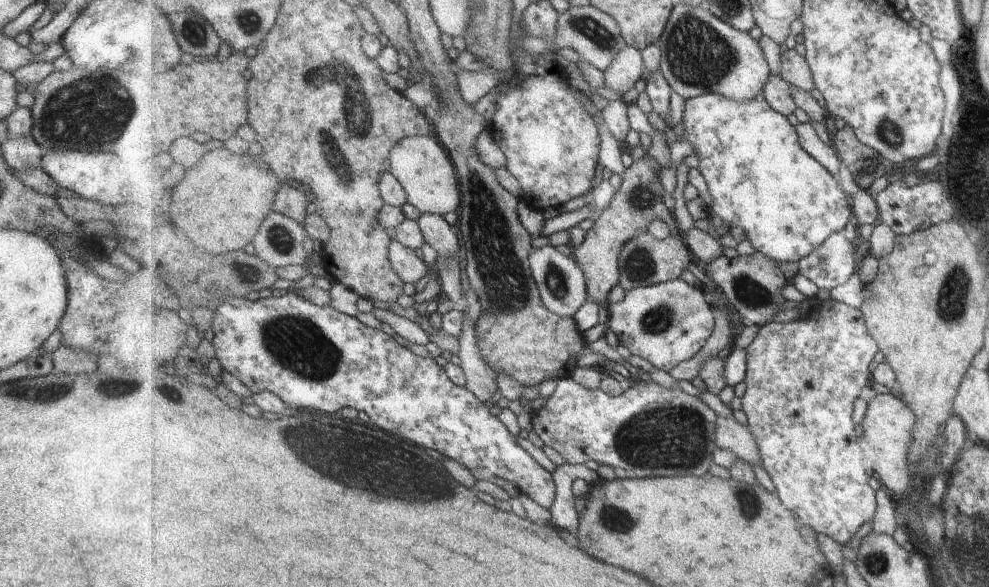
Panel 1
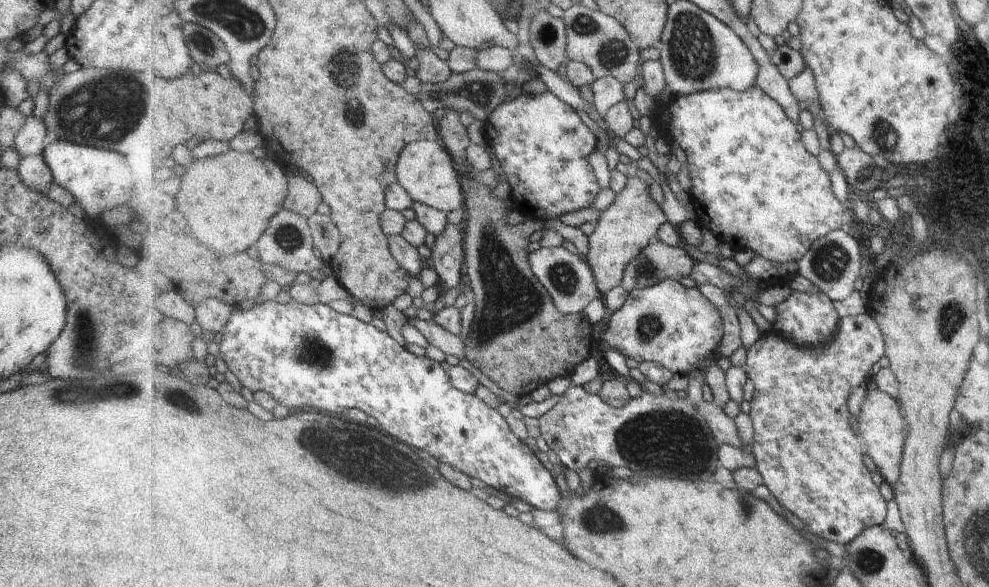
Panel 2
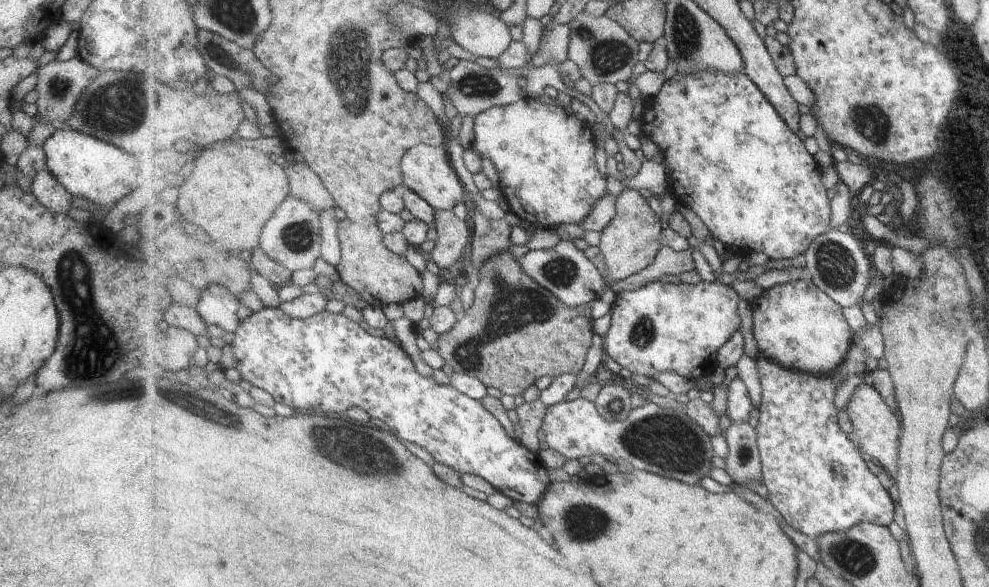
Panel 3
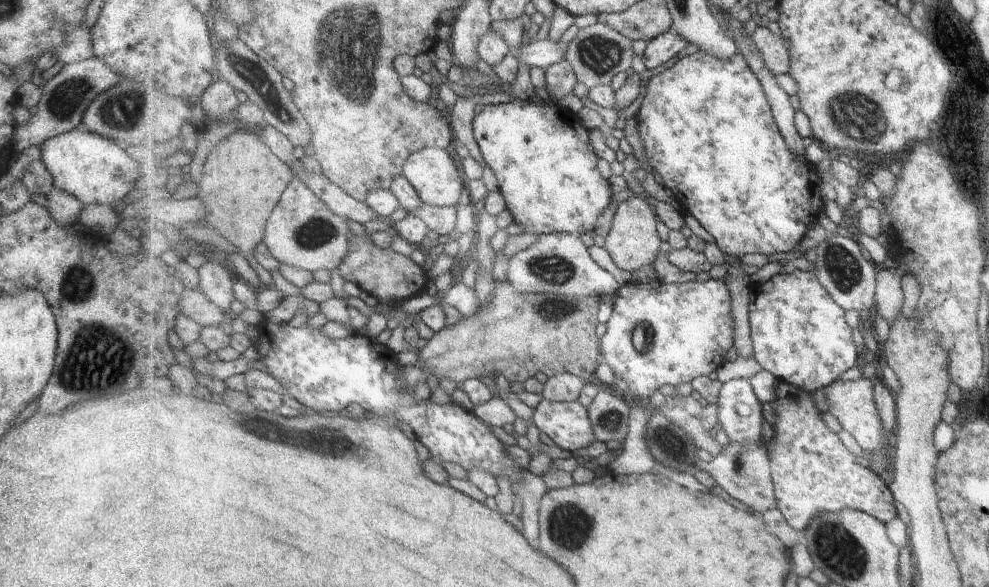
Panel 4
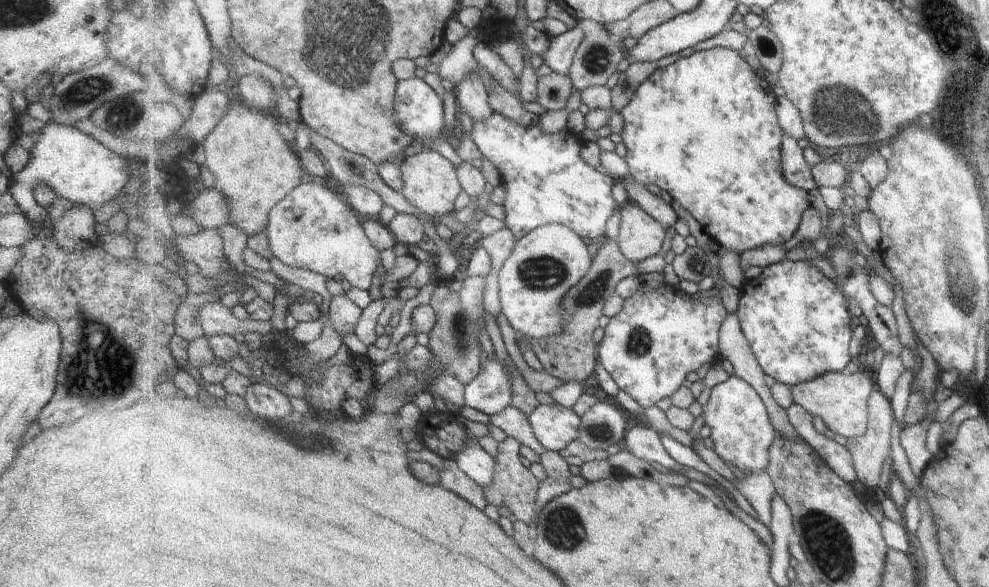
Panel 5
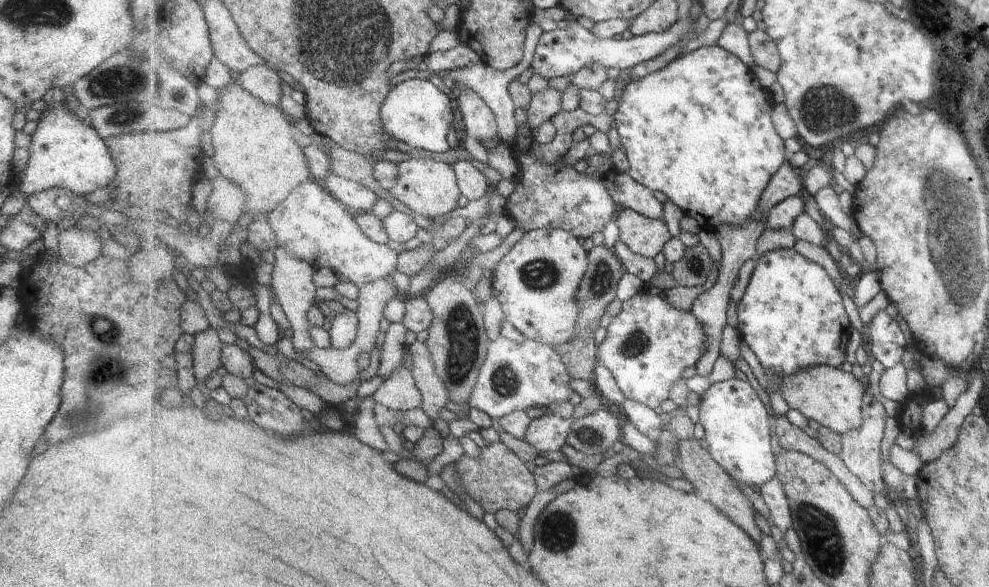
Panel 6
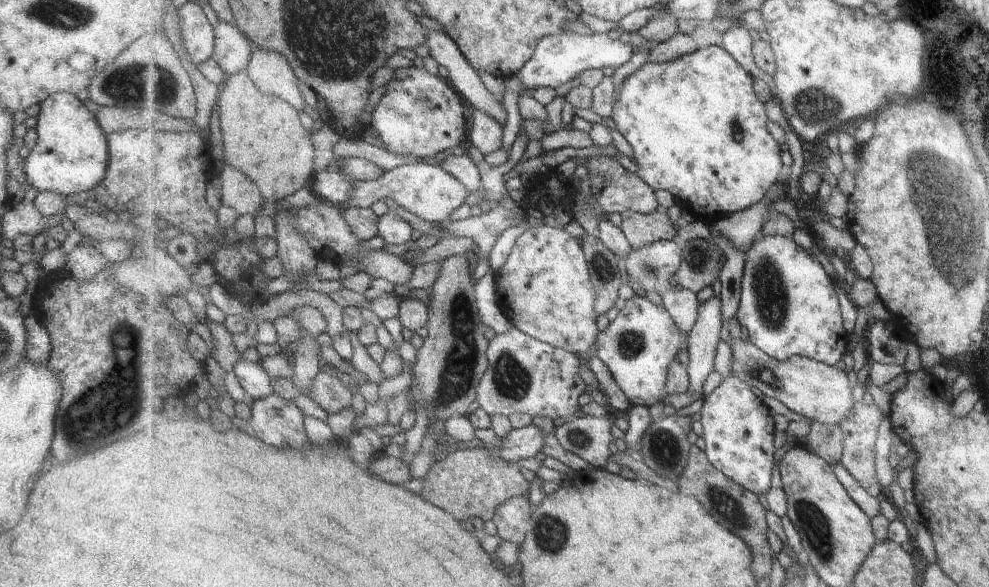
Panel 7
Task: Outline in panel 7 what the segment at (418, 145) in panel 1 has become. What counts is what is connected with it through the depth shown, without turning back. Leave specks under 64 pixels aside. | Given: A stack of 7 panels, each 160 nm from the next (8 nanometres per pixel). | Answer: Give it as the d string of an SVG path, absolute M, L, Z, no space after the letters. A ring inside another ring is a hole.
M409 161L408 164L387 171L378 181L357 180L353 181L353 186L355 194L349 202L351 207L372 209L375 202L382 198L391 198L412 214L435 223L444 223L457 208L461 208L467 202L470 195L465 186L443 167L415 161Z

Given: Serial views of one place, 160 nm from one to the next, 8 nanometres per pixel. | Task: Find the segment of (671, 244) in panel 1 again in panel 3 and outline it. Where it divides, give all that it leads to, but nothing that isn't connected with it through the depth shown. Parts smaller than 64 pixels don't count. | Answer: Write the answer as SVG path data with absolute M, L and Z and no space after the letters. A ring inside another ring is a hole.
M665 244L660 248L656 261L641 272L631 275L623 281L611 280L609 286L619 294L621 291L632 291L653 281L659 281L665 274L680 274L692 271L695 268L695 260L689 249L684 251L673 250Z

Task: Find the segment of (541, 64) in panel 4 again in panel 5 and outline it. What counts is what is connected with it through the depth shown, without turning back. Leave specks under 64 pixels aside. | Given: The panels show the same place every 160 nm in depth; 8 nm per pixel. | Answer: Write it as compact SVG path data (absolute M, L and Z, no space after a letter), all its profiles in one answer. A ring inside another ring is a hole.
M577 27L566 33L551 38L551 48L545 54L544 64L552 71L563 76L569 76L569 70L574 62L578 46L583 42L585 34Z

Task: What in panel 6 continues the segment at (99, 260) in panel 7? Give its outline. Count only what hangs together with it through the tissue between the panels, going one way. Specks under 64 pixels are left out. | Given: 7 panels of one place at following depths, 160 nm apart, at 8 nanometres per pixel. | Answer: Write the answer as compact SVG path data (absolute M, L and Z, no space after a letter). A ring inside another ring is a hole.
M76 224L57 234L58 258L71 266L83 266L101 255L97 232Z

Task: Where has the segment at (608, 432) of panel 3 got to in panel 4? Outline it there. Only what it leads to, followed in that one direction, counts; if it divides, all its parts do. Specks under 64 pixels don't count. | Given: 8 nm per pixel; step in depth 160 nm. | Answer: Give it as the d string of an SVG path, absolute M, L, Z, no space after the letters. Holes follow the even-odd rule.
M543 398L533 411L534 424L539 432L569 453L599 441L594 434L589 410L580 401L561 403ZM657 408L651 411L645 443L651 455L649 464L657 462L681 473L693 474L699 460L697 442Z

